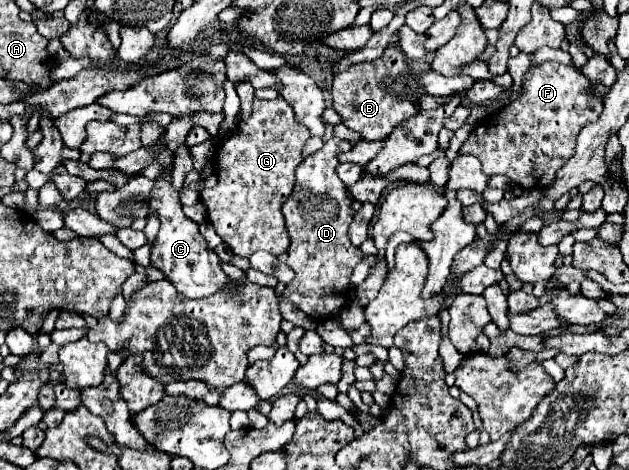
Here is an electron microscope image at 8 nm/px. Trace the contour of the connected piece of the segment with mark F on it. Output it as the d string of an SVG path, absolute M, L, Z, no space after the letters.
M544 62L544 64L540 64L538 68L530 68L530 70L524 74L524 90L526 90L526 94L522 94L520 98L516 98L516 100L510 102L508 106L500 108L496 114L490 114L490 116L484 120L484 124L480 124L480 130L478 130L478 132L474 130L474 132L468 136L468 140L462 144L459 153L478 156L478 160L482 162L482 170L484 170L484 174L488 174L488 176L502 174L502 176L506 176L508 180L512 180L514 184L518 184L518 186L522 186L522 188L528 188L528 190L534 190L534 188L548 188L548 186L554 182L556 172L574 156L574 152L576 152L576 138L578 138L580 130L584 128L586 122L592 122L592 120L598 118L598 114L600 114L602 108L604 108L604 100L598 98L598 96L594 96L594 92L590 90L590 80L588 80L578 68L566 66L566 64L558 64L558 62Z

